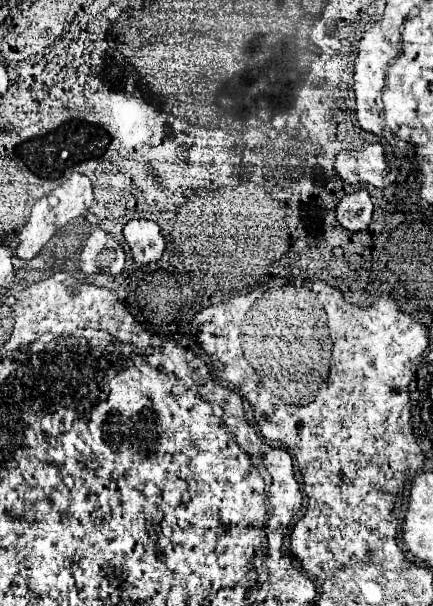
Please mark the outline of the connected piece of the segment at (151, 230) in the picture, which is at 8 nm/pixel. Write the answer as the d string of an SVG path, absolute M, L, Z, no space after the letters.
M132 219L124 225L124 237L132 251L132 257L140 265L158 261L164 253L166 241L160 233L160 227L148 219Z

